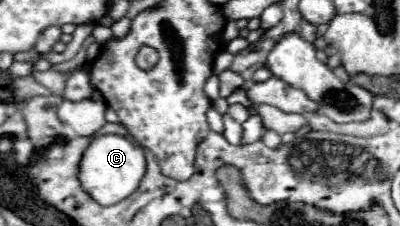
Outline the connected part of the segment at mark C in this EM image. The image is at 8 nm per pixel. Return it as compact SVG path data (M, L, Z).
M116 134L96 136L92 144L86 148L80 162L80 182L84 190L102 206L112 206L128 198L138 188L144 174L146 174L146 158L142 146Z

